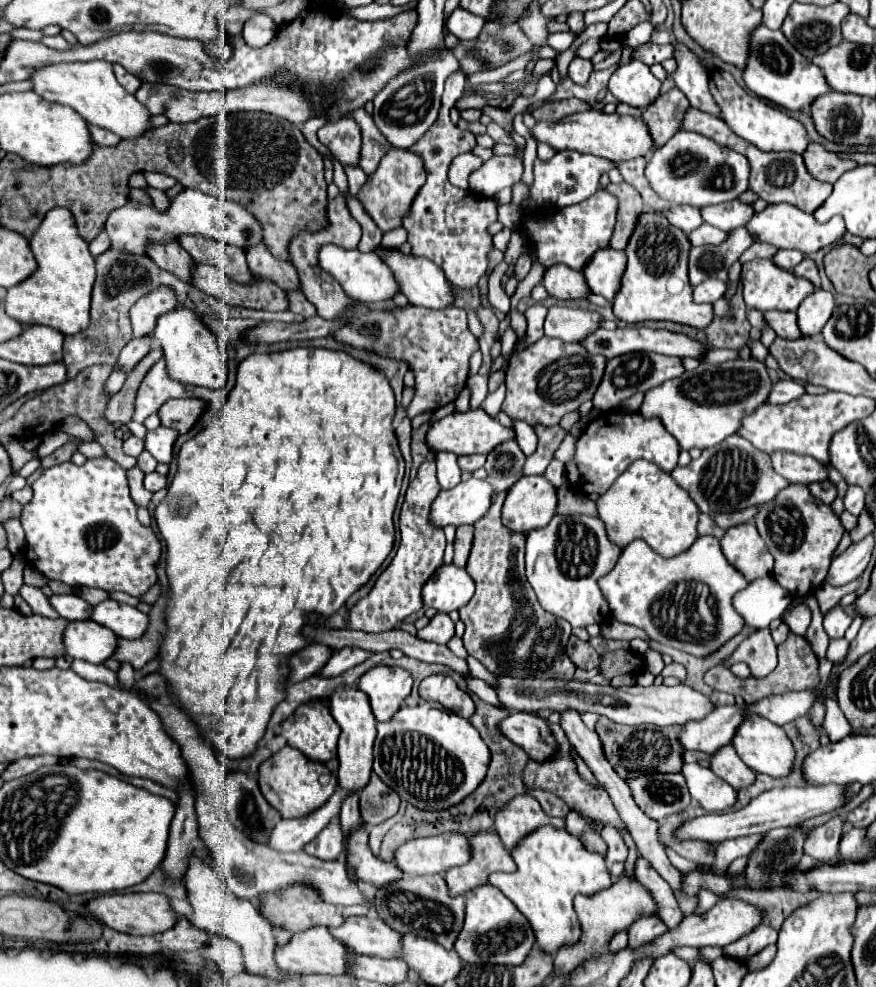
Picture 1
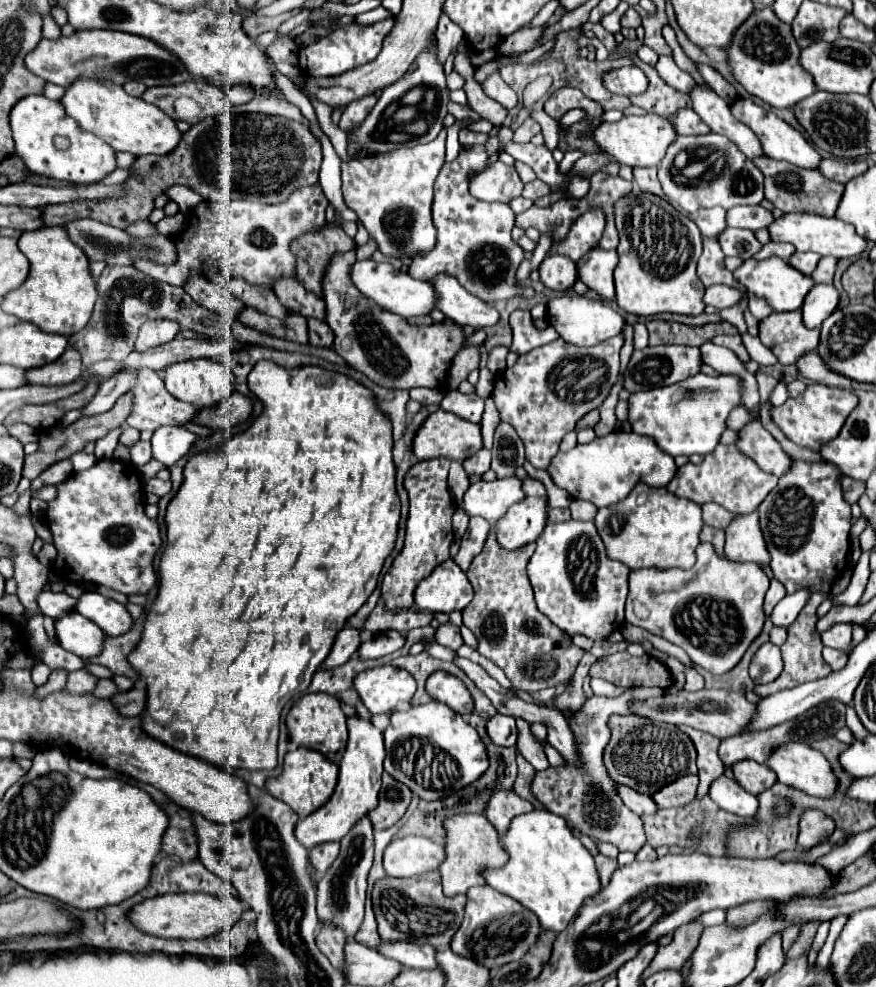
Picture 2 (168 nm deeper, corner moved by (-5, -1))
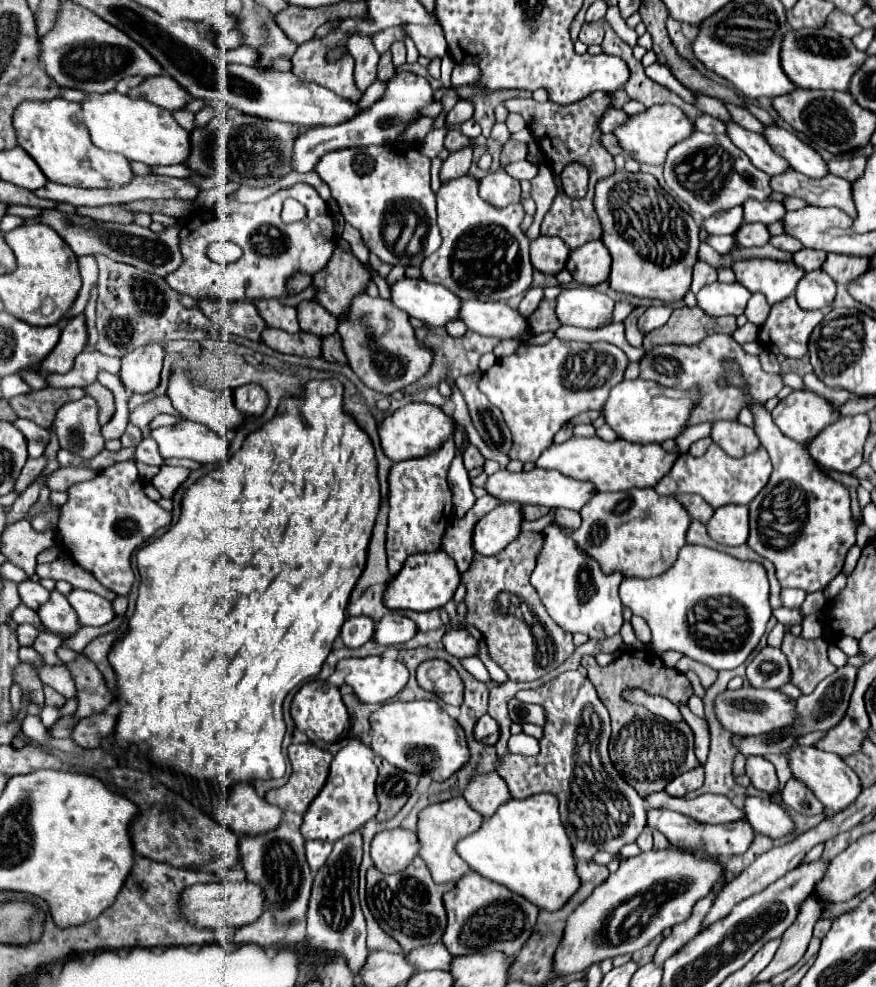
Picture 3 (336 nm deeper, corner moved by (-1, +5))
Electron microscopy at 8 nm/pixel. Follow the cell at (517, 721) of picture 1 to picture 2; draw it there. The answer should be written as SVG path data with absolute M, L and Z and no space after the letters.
M495 714L487 722L487 734L497 746L515 746L517 744L515 718L505 716L505 714Z

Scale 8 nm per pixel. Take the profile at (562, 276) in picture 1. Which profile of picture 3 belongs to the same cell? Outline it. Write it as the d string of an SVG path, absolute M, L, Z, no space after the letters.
M539 236L531 242L531 264L545 272L555 276L565 268L569 256L569 248L563 240L557 236Z

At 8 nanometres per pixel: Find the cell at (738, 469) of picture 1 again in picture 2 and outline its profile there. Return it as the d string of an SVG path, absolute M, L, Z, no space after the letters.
M721 444L717 446L717 450L713 450L713 454L707 454L701 464L687 462L685 466L681 466L675 478L667 484L667 490L697 504L717 502L733 514L751 514L765 500L765 496L777 486L777 482L779 482L777 476L763 472L757 466L757 462L741 454L735 444L729 446Z

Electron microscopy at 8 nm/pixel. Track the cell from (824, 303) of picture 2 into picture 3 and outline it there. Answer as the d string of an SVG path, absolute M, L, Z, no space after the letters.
M825 270L807 272L801 278L795 296L805 310L825 310L835 298L835 282Z

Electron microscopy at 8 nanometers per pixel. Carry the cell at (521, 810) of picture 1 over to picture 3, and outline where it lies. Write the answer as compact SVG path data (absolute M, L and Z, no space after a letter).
M497 772L475 774L463 790L463 798L467 804L477 810L483 818L493 816L493 812L501 806L501 802L509 800L509 790L505 782L497 776Z

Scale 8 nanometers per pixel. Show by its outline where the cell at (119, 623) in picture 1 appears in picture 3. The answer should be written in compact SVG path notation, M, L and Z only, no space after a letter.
M73 590L69 596L69 604L77 614L79 626L105 626L115 618L111 602L87 590Z

